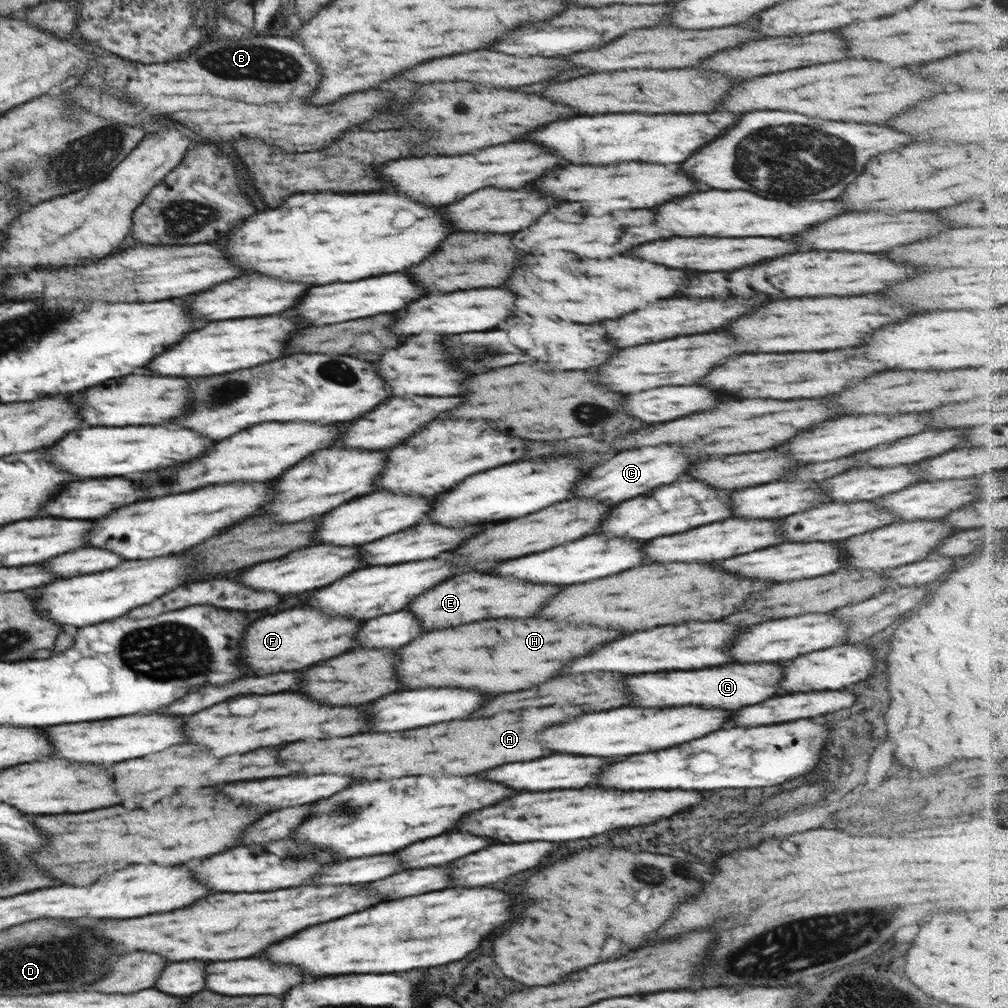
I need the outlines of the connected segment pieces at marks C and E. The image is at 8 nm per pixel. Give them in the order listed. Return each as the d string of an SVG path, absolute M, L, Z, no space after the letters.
M656 446L656 448L640 448L640 450L628 450L628 452L620 452L618 456L610 458L610 462L606 462L604 466L594 468L592 472L588 472L584 476L584 482L576 484L574 494L578 498L594 498L600 502L622 502L622 500L630 500L634 496L640 496L644 492L648 492L648 488L656 488L662 484L672 484L678 478L686 476L686 472L690 472L695 468L696 462L702 460L694 460L688 458L682 452L682 446Z
M462 574L440 582L436 588L428 590L428 594L420 594L416 602L410 602L406 610L414 612L424 630L450 628L468 624L472 620L490 620L490 618L530 618L534 616L556 592L560 586L546 584L530 584L516 578L488 576L488 574Z

